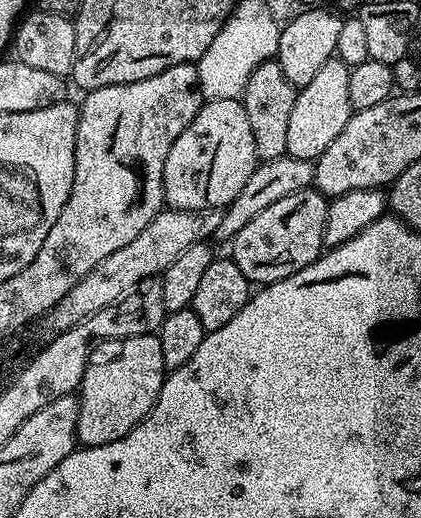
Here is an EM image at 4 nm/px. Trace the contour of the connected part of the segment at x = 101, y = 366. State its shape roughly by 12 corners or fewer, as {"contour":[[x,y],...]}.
{"contour":[[157,334],[122,339],[76,392],[77,442],[149,415],[168,372]]}

